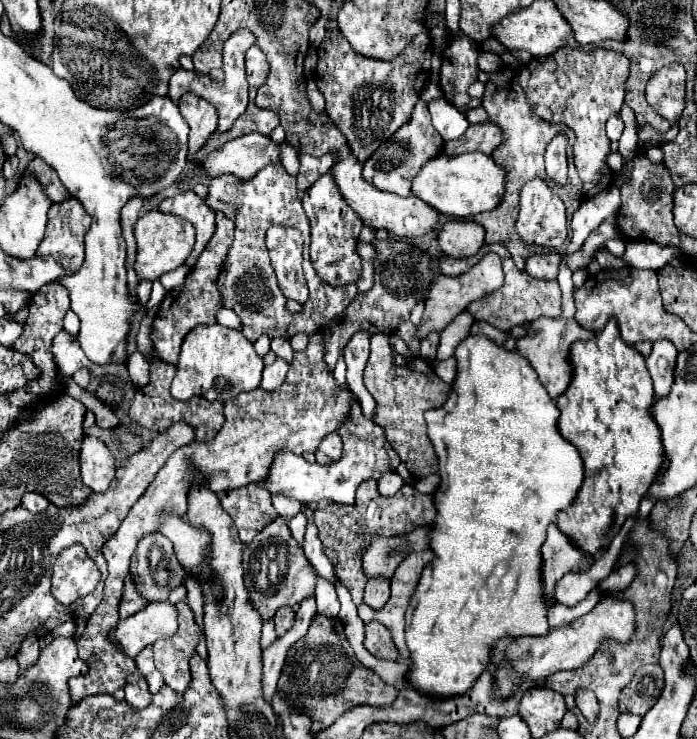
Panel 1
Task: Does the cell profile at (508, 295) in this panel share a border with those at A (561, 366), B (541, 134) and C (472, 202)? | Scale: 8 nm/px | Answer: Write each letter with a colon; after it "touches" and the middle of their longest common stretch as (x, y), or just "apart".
A: touches (542, 317)
B: touches (508, 252)
C: apart

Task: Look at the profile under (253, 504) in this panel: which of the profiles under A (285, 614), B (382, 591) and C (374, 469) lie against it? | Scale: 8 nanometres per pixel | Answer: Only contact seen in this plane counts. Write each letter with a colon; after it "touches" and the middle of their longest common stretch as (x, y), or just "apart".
A: apart
B: apart
C: touches (265, 488)

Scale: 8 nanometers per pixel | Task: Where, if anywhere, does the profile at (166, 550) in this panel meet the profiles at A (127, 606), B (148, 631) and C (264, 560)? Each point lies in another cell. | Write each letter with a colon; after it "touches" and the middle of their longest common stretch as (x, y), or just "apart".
A: touches (140, 593)
B: touches (157, 601)
C: apart

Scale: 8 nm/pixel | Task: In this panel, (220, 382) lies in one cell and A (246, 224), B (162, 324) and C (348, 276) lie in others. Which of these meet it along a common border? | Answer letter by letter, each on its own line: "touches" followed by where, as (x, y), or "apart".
A: touches (246, 337)
B: touches (188, 333)
C: apart

